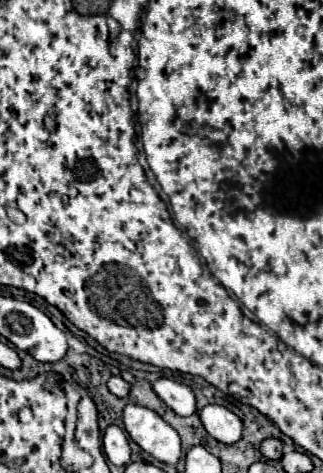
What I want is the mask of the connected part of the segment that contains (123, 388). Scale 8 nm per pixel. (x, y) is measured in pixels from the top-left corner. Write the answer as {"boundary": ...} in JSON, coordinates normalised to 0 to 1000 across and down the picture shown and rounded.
{"boundary":[[[347,795],[347,799],[334,803],[334,825],[341,825],[353,837],[365,837],[365,841],[390,841],[396,829],[402,829],[402,812],[396,812],[390,803],[378,803],[372,795]]]}

